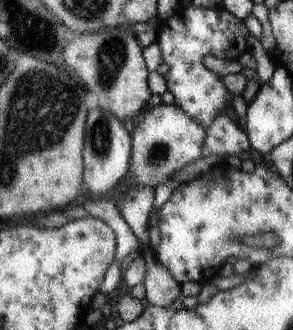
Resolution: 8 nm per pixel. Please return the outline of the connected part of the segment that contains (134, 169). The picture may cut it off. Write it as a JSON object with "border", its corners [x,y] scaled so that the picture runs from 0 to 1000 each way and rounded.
{"border":[[[553,312],[502,324],[461,364],[444,524],[454,527],[447,564],[536,564],[577,545],[580,533],[635,497],[666,491],[689,473],[689,442],[703,400],[696,388],[645,358],[604,318]]]}

